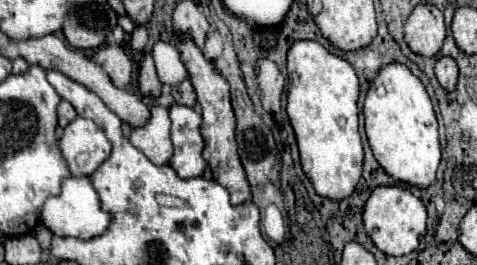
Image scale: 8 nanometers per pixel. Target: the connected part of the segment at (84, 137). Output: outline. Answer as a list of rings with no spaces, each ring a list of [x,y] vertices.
[[[78,116],[64,128],[60,150],[72,174],[92,174],[112,152],[106,134],[88,118]]]

